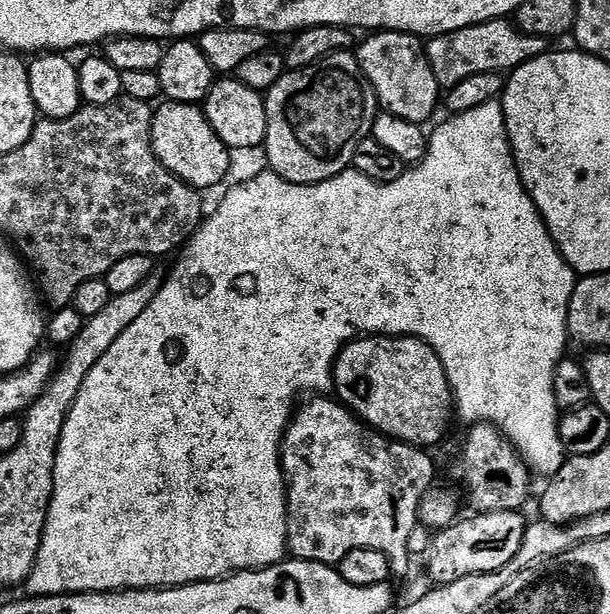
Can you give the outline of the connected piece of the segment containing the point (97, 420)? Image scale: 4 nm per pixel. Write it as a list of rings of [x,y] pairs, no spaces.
[[[496,100],[481,104],[480,107],[472,108],[467,112],[461,112],[447,119],[449,119],[448,122],[443,122],[435,131],[433,129],[430,131],[427,157],[414,163],[410,168],[404,169],[403,175],[397,180],[392,182],[369,180],[369,176],[365,176],[353,168],[348,168],[324,182],[318,182],[312,186],[302,186],[301,184],[293,184],[276,174],[264,172],[264,174],[257,175],[256,178],[249,179],[248,182],[241,183],[240,186],[233,187],[220,200],[219,207],[212,214],[210,211],[204,217],[199,229],[195,232],[194,238],[185,247],[187,255],[183,258],[183,266],[177,267],[171,279],[168,277],[164,281],[157,296],[149,304],[149,308],[145,308],[145,312],[141,312],[141,316],[137,316],[137,320],[133,320],[133,324],[129,324],[129,328],[125,328],[125,332],[121,332],[121,336],[117,336],[117,344],[113,344],[113,348],[109,348],[109,352],[105,352],[105,356],[101,356],[101,360],[97,360],[93,372],[89,372],[89,376],[85,376],[85,384],[81,384],[81,392],[77,392],[77,400],[67,414],[57,448],[55,475],[53,476],[53,496],[49,504],[47,523],[41,540],[41,548],[37,552],[35,567],[31,570],[31,575],[28,576],[25,583],[25,590],[27,590],[28,595],[48,598],[54,594],[107,594],[111,590],[162,590],[169,586],[187,586],[191,582],[213,582],[217,578],[225,578],[245,570],[264,570],[267,566],[276,566],[279,562],[284,561],[285,555],[288,553],[287,488],[283,480],[281,459],[283,457],[283,434],[290,426],[291,419],[297,409],[297,402],[294,402],[294,398],[298,394],[308,393],[307,395],[310,395],[312,392],[319,396],[330,395],[335,385],[335,362],[339,359],[339,354],[343,351],[344,345],[364,336],[419,338],[425,345],[431,346],[433,352],[437,352],[437,356],[447,373],[454,405],[458,409],[459,406],[463,409],[463,418],[467,421],[467,424],[479,423],[496,426],[519,449],[519,455],[525,460],[525,464],[530,468],[532,475],[539,477],[540,474],[543,480],[549,480],[567,463],[569,455],[567,449],[561,444],[561,432],[559,431],[561,411],[557,408],[557,396],[553,396],[553,376],[557,372],[557,364],[568,353],[567,317],[569,316],[569,300],[573,300],[573,288],[577,281],[577,275],[574,268],[565,260],[563,253],[557,248],[541,212],[533,204],[533,200],[521,180],[515,157],[511,151],[511,141],[507,135],[502,101]]]

